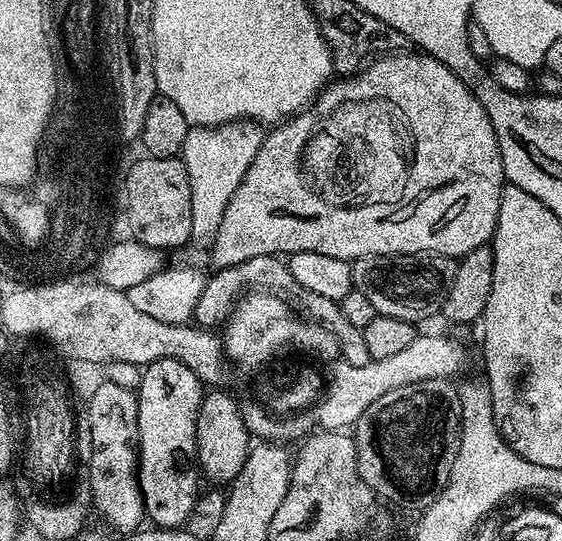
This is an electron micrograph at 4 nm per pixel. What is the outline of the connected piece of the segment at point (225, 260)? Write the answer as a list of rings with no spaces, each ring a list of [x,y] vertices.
[[[399,52],[379,56],[361,71],[366,77],[369,94],[386,94],[394,98],[406,114],[410,114],[410,126],[418,137],[418,163],[414,166],[414,178],[410,178],[410,190],[399,206],[387,210],[358,210],[343,212],[325,210],[313,194],[301,187],[298,179],[296,155],[300,148],[298,138],[286,133],[282,124],[263,137],[256,160],[250,162],[240,188],[232,192],[232,200],[224,208],[220,228],[212,239],[214,266],[235,266],[252,256],[289,256],[304,252],[320,252],[324,256],[336,256],[353,260],[369,254],[443,254],[446,258],[461,259],[463,254],[487,245],[494,237],[500,212],[500,196],[504,185],[502,157],[484,104],[440,60],[421,52]]]

